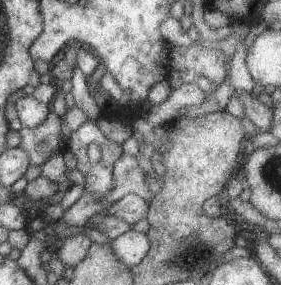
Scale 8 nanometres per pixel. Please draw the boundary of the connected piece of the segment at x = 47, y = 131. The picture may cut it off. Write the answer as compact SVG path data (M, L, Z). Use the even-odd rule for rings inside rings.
M50 111L42 124L34 128L20 127L17 130L20 135L18 146L22 146L24 152L28 154L30 165L42 166L54 152L59 152L62 139L60 128L61 118Z

